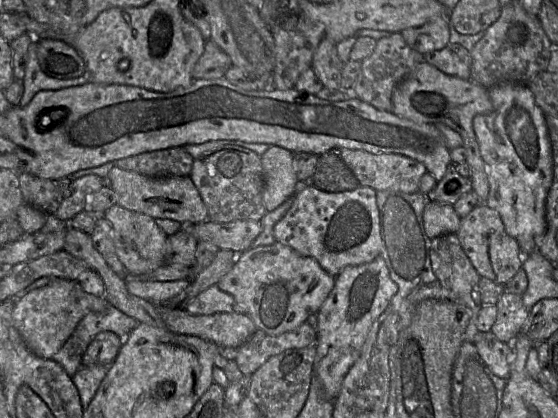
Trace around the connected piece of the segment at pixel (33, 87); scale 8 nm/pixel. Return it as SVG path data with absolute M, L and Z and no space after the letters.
M36 39L29 47L24 77L22 79L24 92L18 106L26 106L32 98L43 90L60 90L72 86L79 86L91 81L85 72L82 76L71 79L57 79L47 76L40 68L36 54Z

